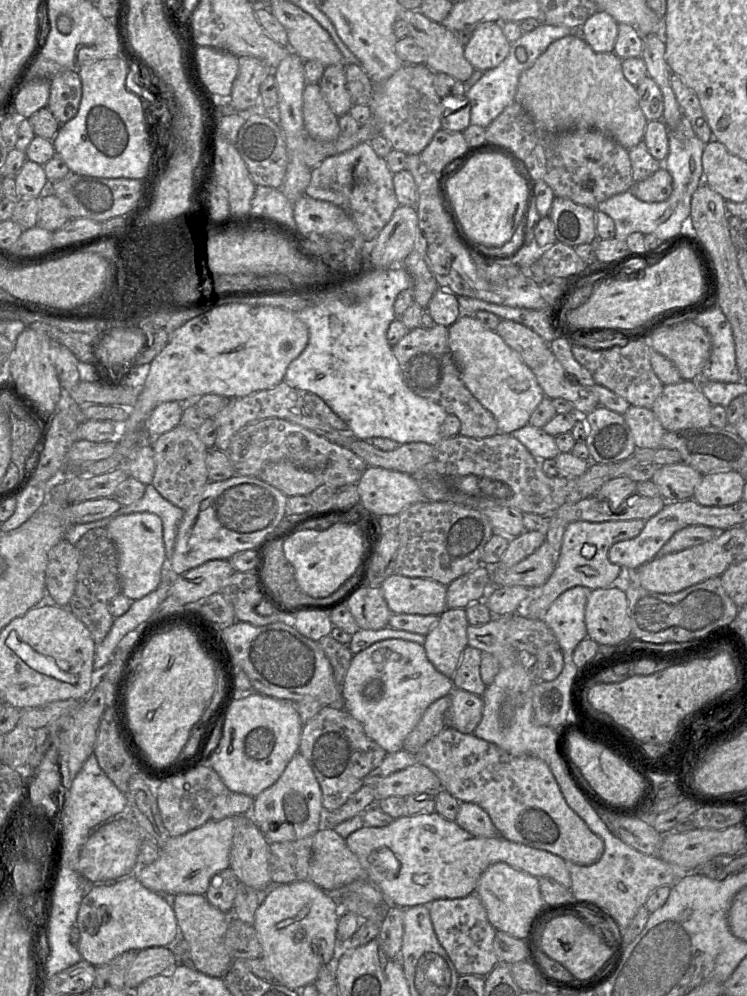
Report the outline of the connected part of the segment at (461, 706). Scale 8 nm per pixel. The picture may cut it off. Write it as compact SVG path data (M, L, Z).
M462 689L451 694L452 727L463 734L472 734L482 719L483 699Z

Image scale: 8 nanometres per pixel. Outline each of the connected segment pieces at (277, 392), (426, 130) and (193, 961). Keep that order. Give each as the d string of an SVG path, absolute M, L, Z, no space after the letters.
M285 382L279 383L274 388L262 390L240 398L230 398L228 404L213 417L217 426L217 438L215 448L227 450L231 438L249 423L254 423L266 418L280 418L298 424L329 441L342 446L349 447L349 444L357 439L352 432L341 433L329 424L322 421L306 405L303 398L303 391L290 387Z
M404 64L392 76L382 84L374 85L374 92L370 102L370 108L378 133L384 136L392 148L409 154L420 154L430 143L435 133L441 127L441 97L434 87L435 72L426 64Z
M202 894L175 895L173 911L179 935L188 944L190 966L205 975L223 978L233 960L225 945L225 933L231 915L212 906Z

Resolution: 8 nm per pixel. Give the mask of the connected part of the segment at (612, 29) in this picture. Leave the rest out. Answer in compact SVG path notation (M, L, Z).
M596 12L579 29L583 39L595 52L614 52L618 23L608 13Z

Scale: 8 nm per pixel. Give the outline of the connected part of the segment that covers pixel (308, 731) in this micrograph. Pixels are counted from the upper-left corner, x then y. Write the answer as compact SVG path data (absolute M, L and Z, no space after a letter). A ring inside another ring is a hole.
M342 706L323 707L303 725L299 752L312 768L327 811L339 809L363 786L364 778L380 765L387 752L365 733L362 725Z

